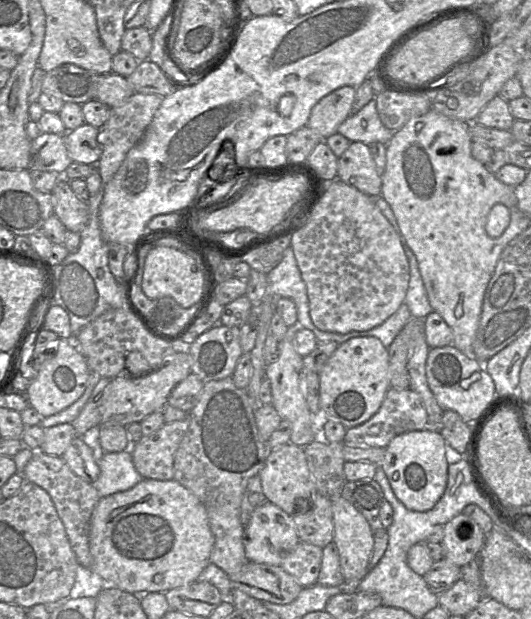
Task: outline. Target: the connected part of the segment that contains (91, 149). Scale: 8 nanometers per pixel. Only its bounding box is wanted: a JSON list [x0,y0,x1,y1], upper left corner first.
[65,123,102,166]

